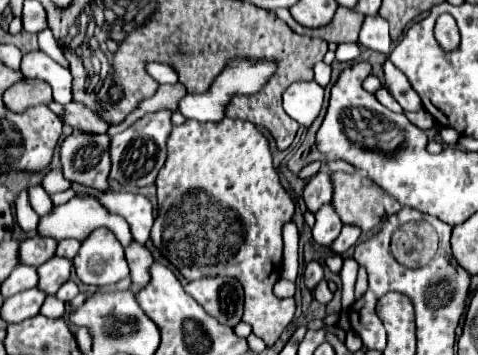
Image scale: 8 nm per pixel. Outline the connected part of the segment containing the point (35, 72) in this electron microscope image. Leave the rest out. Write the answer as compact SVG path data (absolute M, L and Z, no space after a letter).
M31 52L23 58L23 72L29 78L37 78L37 80L45 80L51 88L53 88L53 98L59 104L67 104L71 102L71 72L67 68L63 68L61 64L57 64L55 60L51 60L47 54L39 52Z

